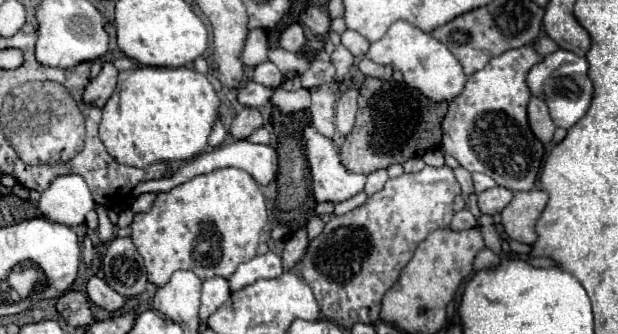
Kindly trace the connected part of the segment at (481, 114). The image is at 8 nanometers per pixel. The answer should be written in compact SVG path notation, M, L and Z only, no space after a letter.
M522 46L516 50L508 50L500 56L494 56L482 70L474 72L462 94L456 96L450 106L448 114L442 120L442 152L454 156L462 168L468 172L482 172L496 180L502 188L514 190L514 192L528 192L534 188L536 176L540 172L540 166L544 162L544 144L532 134L530 124L528 124L528 100L532 98L532 92L528 88L528 72L540 64L544 56L540 56L532 46Z

